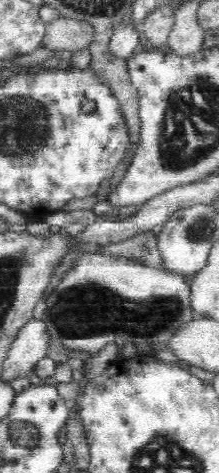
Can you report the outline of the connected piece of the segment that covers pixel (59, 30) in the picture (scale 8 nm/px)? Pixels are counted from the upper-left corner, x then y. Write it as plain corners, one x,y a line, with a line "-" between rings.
59,16
46,24
46,32
40,47
54,50
77,51
85,49
93,40
93,26
85,20

